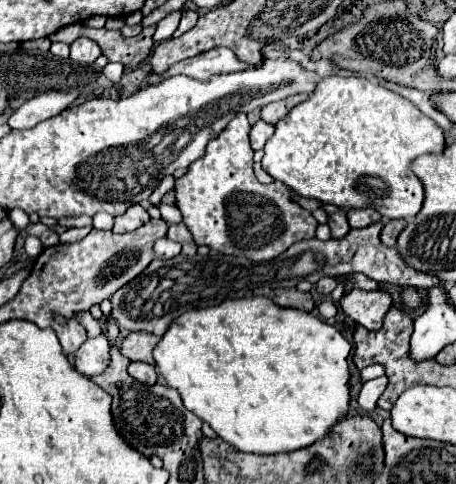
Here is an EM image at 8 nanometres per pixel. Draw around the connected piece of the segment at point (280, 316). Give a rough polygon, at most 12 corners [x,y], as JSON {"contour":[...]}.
{"contour":[[249,296],[183,312],[153,350],[241,452],[323,438],[351,344]]}

